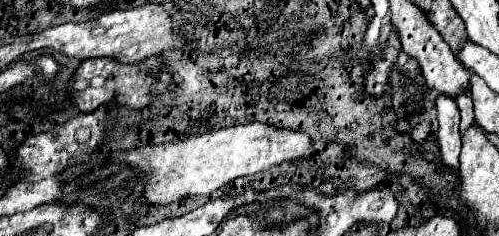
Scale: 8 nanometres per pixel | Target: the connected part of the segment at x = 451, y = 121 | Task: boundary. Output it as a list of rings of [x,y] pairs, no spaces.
[[[441,96],[437,98],[437,114],[439,114],[439,150],[445,166],[459,170],[459,152],[461,152],[461,134],[459,134],[459,108],[453,98]]]

